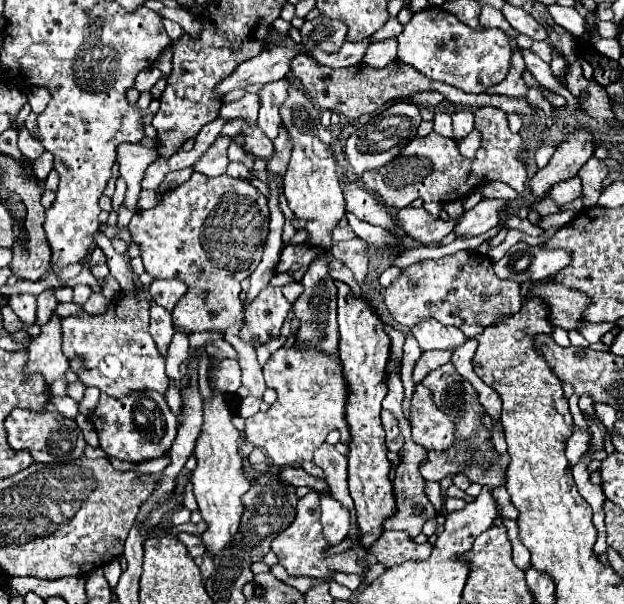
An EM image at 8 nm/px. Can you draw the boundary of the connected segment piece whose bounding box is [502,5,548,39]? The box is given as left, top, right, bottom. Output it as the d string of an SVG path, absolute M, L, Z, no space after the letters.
M504 5L502 15L508 19L508 23L522 35L528 35L530 39L548 39L548 31L534 19L530 17L526 11L512 7L512 5Z

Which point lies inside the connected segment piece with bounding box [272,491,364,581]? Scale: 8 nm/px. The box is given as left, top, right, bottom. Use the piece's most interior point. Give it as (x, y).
(300, 548)

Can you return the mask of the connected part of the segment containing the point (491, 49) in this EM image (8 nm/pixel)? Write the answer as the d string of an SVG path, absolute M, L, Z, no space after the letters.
M428 7L412 15L398 41L398 59L430 79L454 85L466 93L482 93L500 83L510 69L512 47L502 29L472 29L456 15L440 7Z

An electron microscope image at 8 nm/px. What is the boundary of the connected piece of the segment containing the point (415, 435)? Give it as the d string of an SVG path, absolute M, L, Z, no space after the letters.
M418 383L410 399L412 439L426 451L448 451L456 441L456 423L432 401L432 391Z

